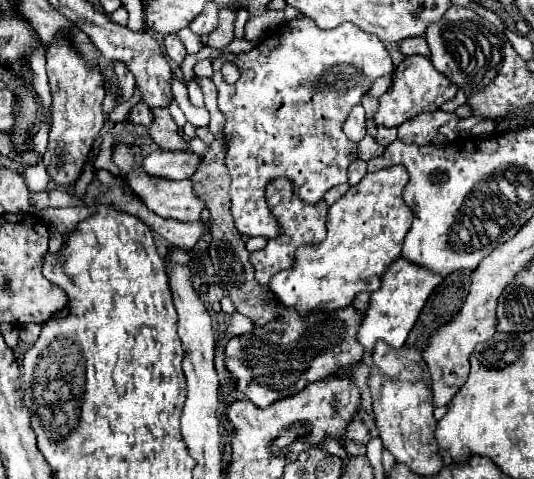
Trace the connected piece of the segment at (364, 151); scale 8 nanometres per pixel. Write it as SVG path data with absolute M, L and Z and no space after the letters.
M365 135L365 137L359 141L359 157L361 157L363 161L369 161L369 159L373 159L373 157L383 155L383 151L385 151L385 147L379 145L371 135Z

